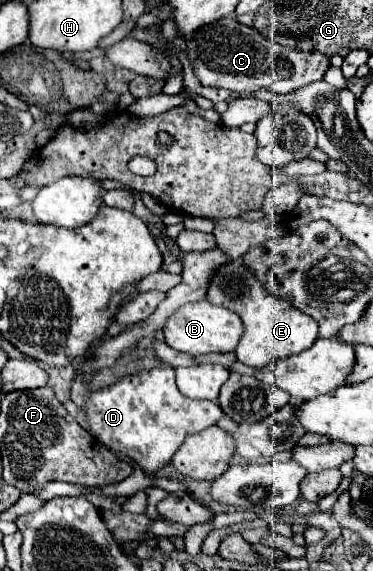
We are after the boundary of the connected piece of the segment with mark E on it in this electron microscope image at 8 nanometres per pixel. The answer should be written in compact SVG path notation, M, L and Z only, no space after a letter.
M228 261L214 271L206 299L214 305L234 311L242 319L244 335L236 347L236 357L244 365L256 369L266 367L272 361L308 349L318 337L318 325L312 321L312 317L294 309L282 297L274 297L272 293L266 293L262 281L258 281L258 277L254 277L254 273L250 273L250 269L246 269L246 265L242 265L240 261Z

